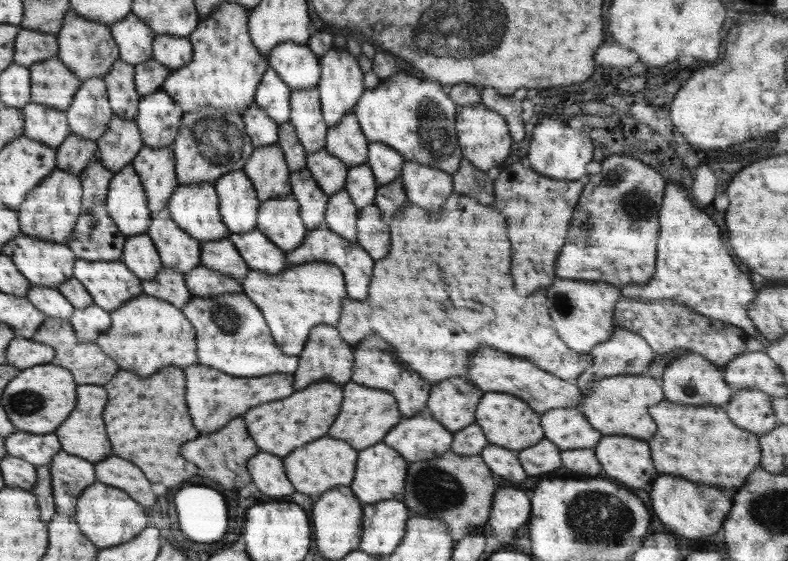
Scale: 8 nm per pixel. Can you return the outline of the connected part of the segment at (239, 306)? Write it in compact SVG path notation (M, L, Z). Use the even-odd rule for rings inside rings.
M242 293L217 294L215 297L192 297L181 309L196 332L200 364L217 368L237 377L257 377L278 373L292 374L298 368L297 356L284 354L272 335L258 305Z

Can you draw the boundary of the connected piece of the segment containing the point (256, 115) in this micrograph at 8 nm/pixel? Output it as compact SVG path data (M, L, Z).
M256 103L245 110L244 121L254 149L277 144L279 124Z

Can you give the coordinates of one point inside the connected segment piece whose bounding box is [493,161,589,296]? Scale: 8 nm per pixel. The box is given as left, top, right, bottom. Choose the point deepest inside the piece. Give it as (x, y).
(538, 208)

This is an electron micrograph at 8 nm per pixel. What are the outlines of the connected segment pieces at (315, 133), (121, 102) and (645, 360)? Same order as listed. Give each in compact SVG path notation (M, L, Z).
M318 88L307 89L292 90L289 121L295 126L298 140L304 150L313 153L324 149L330 126L324 119Z
M119 59L104 79L108 85L113 114L134 121L141 98L136 92L135 67Z
M616 327L613 330L613 335L608 340L603 340L600 344L597 344L590 351L592 359L592 365L590 365L586 372L583 372L578 376L576 384L578 388L584 393L587 392L587 388L590 383L593 383L596 379L606 378L616 375L637 375L647 373L648 367L655 359L652 348L643 336L638 333L632 332L625 328Z

